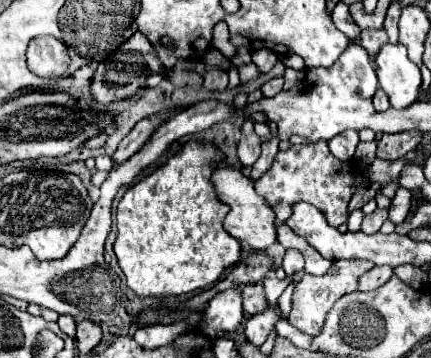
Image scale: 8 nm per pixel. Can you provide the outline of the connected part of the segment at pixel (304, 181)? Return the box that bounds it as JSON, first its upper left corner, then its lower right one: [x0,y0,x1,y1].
[254,142,356,226]

